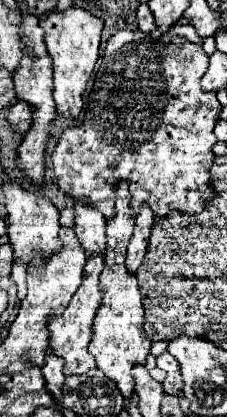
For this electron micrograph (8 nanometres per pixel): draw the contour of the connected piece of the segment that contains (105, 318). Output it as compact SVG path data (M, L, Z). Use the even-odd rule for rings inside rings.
M120 181L116 185L116 207L114 207L116 213L112 219L106 221L106 267L100 275L104 297L92 325L94 335L88 347L90 353L96 357L96 365L106 373L106 377L116 381L118 389L126 399L130 399L134 391L134 379L130 375L130 369L134 363L146 361L146 355L150 353L150 345L152 345L152 341L144 333L144 307L142 307L136 275L132 275L126 267L126 245L136 225L136 219L128 203L130 203L128 183Z

